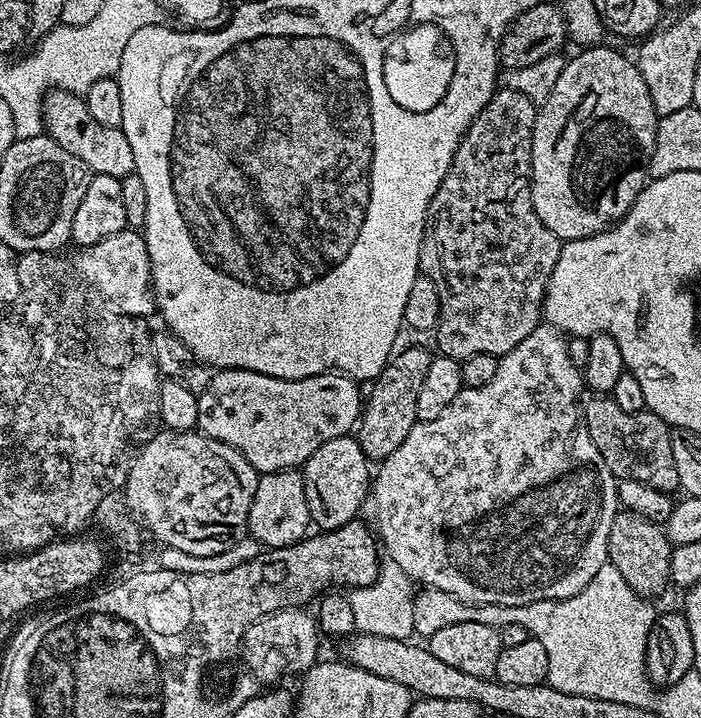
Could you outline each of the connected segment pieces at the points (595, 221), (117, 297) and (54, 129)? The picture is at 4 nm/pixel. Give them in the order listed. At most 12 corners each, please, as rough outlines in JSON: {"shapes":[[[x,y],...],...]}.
{"shapes":[[[585,47],[539,105],[532,201],[562,242],[650,179],[639,67]],[[143,235],[81,247],[75,271],[123,316],[157,311]],[[49,91],[44,128],[93,173],[135,173],[119,127],[83,95]]]}

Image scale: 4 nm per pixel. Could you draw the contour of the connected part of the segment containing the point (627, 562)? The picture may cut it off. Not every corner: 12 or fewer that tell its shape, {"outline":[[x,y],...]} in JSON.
{"outline":[[617,511],[608,559],[632,591],[669,587],[673,547],[661,525]]}

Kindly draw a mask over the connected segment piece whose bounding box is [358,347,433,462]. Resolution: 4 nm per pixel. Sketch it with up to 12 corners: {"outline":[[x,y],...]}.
{"outline":[[402,348],[360,413],[364,455],[382,461],[418,423],[433,353]]}

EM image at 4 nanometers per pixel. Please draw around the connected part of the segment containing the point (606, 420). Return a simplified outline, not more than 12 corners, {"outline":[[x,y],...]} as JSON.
{"outline":[[604,394],[584,421],[617,481],[675,493],[673,429]]}

